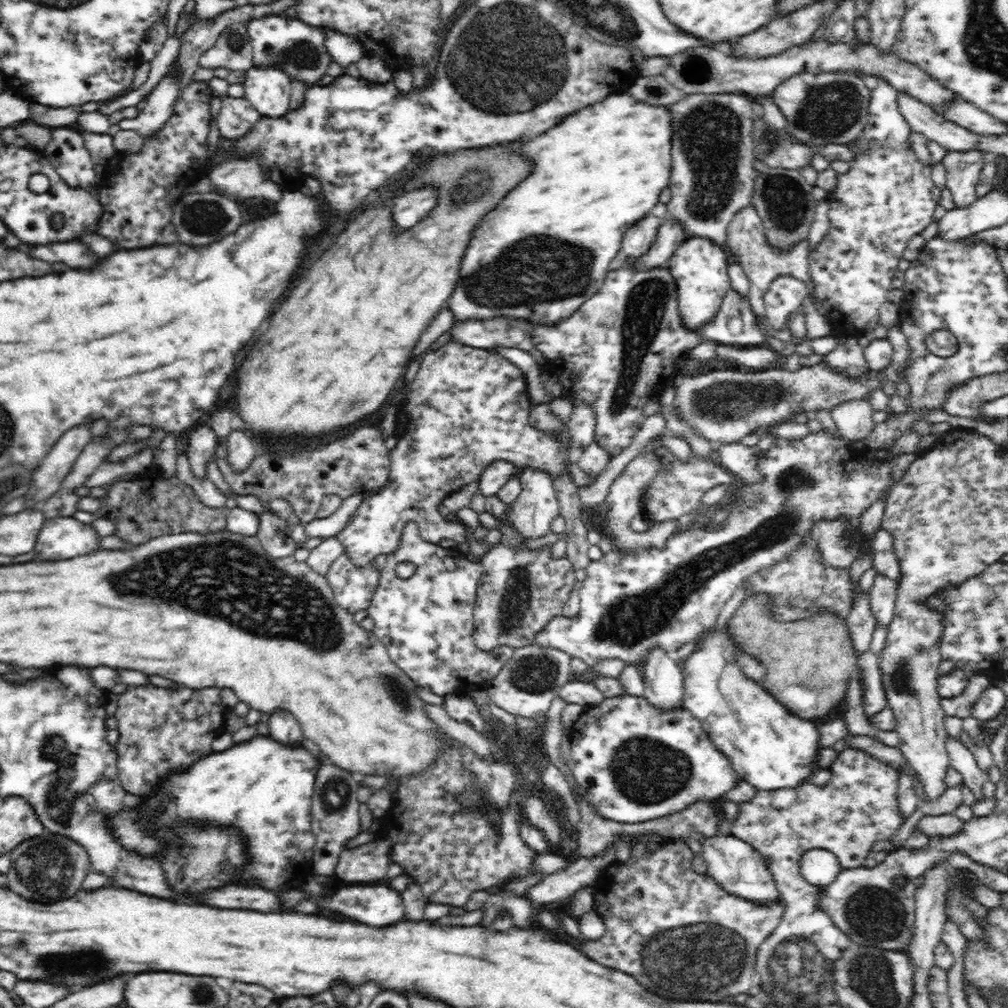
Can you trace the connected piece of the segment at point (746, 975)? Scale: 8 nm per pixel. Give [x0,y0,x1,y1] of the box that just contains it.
[578,839,785,1002]

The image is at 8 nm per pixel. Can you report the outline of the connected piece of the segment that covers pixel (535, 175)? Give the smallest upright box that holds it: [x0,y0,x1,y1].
[448,90,672,326]

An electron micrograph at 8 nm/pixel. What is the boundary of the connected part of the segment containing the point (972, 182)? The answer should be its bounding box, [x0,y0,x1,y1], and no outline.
[942,151,986,209]

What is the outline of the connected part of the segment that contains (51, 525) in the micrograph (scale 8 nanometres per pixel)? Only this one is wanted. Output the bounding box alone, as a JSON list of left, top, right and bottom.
[36,516,100,561]

